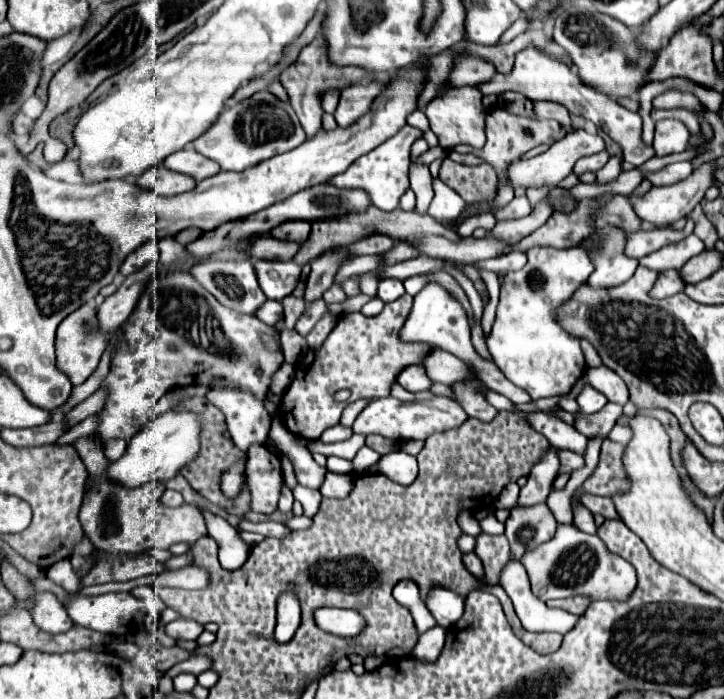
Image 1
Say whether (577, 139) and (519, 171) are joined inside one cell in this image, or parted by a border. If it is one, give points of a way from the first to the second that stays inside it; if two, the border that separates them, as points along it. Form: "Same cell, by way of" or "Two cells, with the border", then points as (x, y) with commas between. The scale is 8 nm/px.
Same cell, by way of (548, 160)

